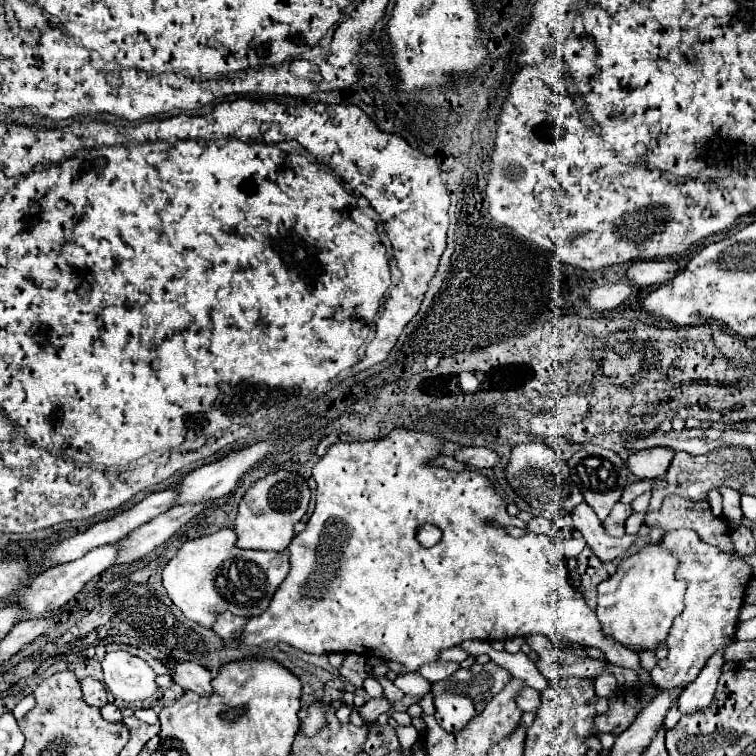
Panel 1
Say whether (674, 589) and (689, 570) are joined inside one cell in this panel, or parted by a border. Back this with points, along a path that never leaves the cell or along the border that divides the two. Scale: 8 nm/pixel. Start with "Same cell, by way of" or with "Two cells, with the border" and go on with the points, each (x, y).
Two cells, with the border (670, 551), (680, 560), (676, 577), (686, 581), (687, 585), (683, 611), (679, 614), (679, 617), (676, 617)

